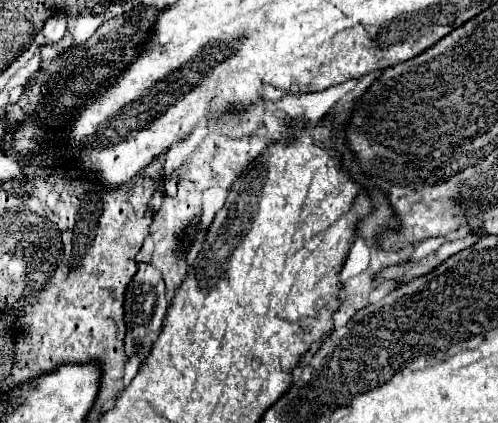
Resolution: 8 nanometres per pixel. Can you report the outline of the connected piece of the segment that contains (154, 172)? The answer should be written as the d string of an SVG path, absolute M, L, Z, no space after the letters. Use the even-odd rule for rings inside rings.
M164 156L156 158L150 166L146 166L142 174L148 174L152 180L160 180L162 178L162 164L164 164Z

